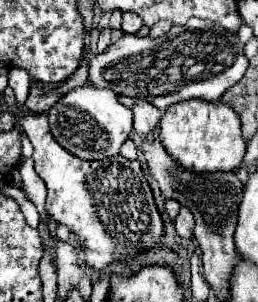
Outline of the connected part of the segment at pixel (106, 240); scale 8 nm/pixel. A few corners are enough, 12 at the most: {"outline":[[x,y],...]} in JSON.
{"outline":[[23,111],[49,217],[89,271],[161,245],[137,159],[99,163]]}

